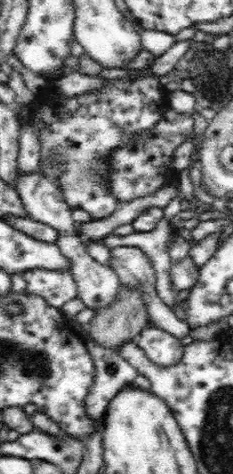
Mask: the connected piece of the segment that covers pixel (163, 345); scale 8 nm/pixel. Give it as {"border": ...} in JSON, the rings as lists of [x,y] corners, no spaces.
{"border":[[[151,323],[141,330],[137,345],[145,351],[146,357],[159,366],[170,366],[181,360],[185,351],[184,341],[180,341],[167,330],[154,327]]]}

